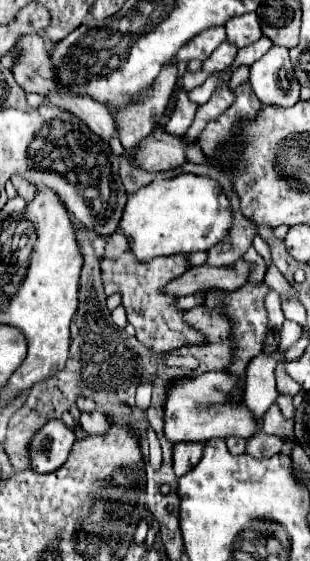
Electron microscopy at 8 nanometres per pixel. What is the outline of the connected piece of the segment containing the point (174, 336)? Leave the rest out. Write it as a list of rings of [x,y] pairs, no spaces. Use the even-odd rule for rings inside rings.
[[[127,250],[123,252],[119,258],[103,258],[101,260],[101,272],[103,272],[103,290],[107,296],[111,296],[113,292],[121,292],[123,294],[123,308],[127,312],[127,320],[135,326],[137,332],[137,340],[143,342],[155,356],[161,356],[163,352],[175,348],[175,346],[183,346],[183,344],[199,344],[203,342],[201,336],[191,330],[187,324],[183,324],[179,310],[175,310],[171,304],[175,298],[163,296],[163,288],[169,280],[173,280],[175,276],[181,276],[187,270],[185,264],[187,256],[161,256],[155,258],[147,264],[135,260],[133,252]]]

